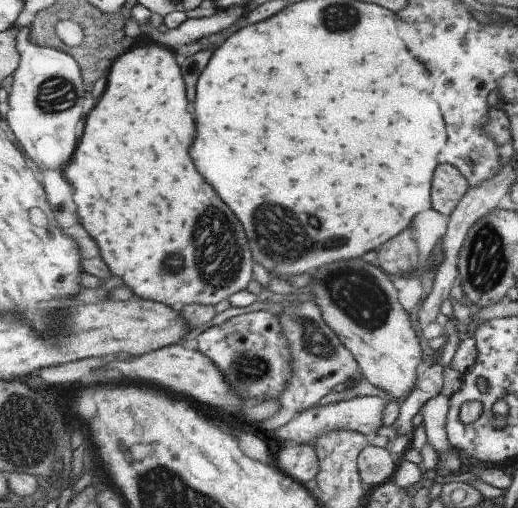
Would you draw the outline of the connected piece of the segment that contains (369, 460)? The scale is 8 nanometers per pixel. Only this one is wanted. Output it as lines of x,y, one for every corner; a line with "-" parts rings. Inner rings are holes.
372,444
363,450
359,460
360,476
368,489
393,480
399,466
399,458
387,447

